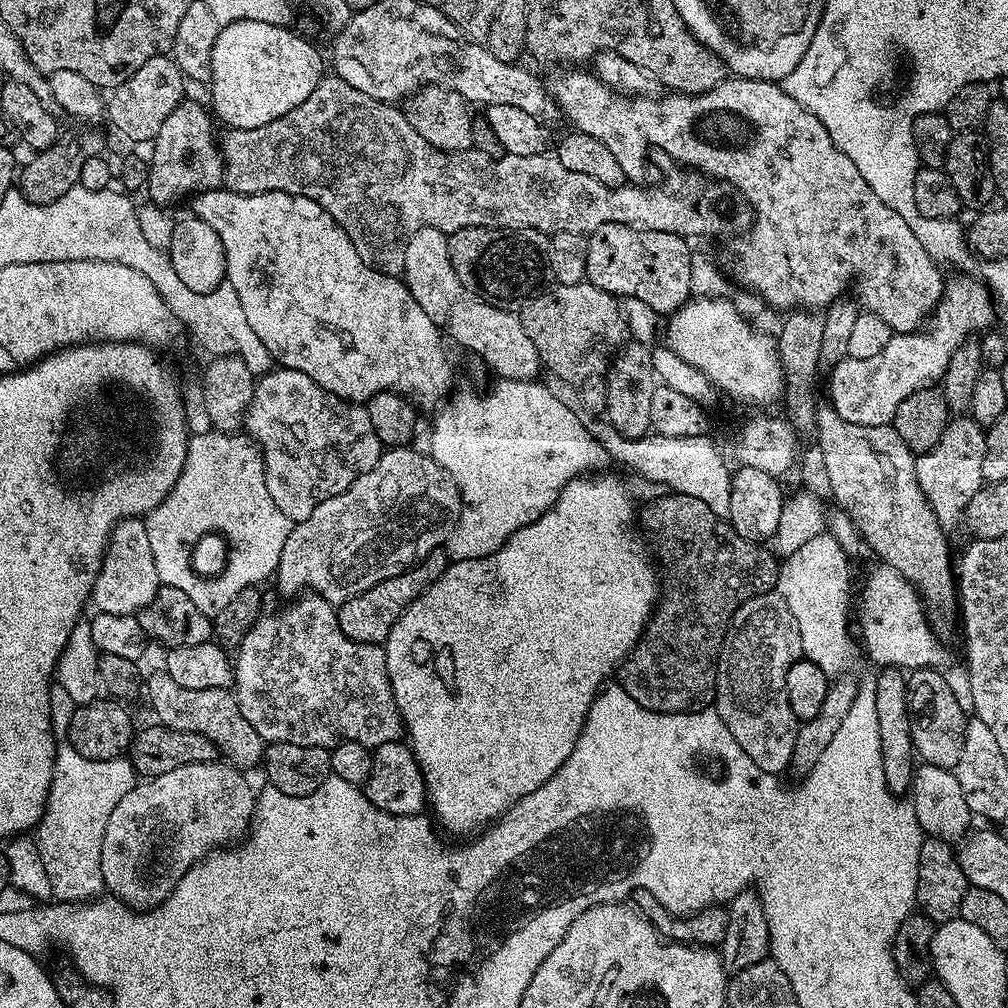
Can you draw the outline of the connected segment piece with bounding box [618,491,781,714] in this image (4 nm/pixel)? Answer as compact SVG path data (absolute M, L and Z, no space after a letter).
M669 491L666 496L660 496L657 500L649 499L643 505L644 509L639 509L638 524L646 533L647 539L650 541L651 551L654 553L655 563L658 565L659 575L662 577L662 591L659 593L656 601L656 607L652 617L648 619L648 626L644 633L640 635L640 639L635 641L632 646L632 653L620 663L618 669L618 683L622 690L626 690L626 694L630 694L630 698L634 698L634 702L638 702L638 706L646 706L646 710L654 710L655 712L666 712L669 714L691 714L701 711L715 701L716 698L716 664L720 660L720 648L724 644L724 635L728 633L728 626L732 623L736 611L745 604L750 598L754 598L763 592L771 592L777 587L779 578L779 570L781 561L777 559L771 551L769 553L767 547L761 546L759 543L742 538L732 529L732 525L727 519L718 517L702 502L699 498L692 498L689 494Z

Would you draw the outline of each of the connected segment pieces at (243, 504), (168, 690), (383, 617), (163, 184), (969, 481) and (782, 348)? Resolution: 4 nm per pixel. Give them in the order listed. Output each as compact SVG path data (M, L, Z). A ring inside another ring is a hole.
M215 430L195 433L189 439L186 462L178 482L174 482L168 497L153 512L149 512L144 520L161 585L182 590L182 594L187 594L190 602L194 602L194 606L198 606L198 610L210 618L225 609L242 590L262 585L267 576L268 579L275 577L276 567L282 558L282 546L286 546L286 538L290 538L293 523L293 520L286 518L286 514L282 514L282 510L278 510L278 506L274 506L270 490L266 490L264 458L255 443L244 434ZM219 535L228 544L225 568L218 574L207 576L194 568L194 553L200 547L201 540Z
M160 670L146 680L146 696L152 703L152 712L159 723L174 730L186 730L194 734L202 734L214 742L217 753L227 763L241 769L249 770L261 763L264 758L265 740L242 718L236 697L227 688L218 690L186 690L186 686L178 686L174 678L170 678L167 670Z
M438 547L430 554L426 554L412 567L394 578L386 578L378 582L378 586L370 586L370 590L362 590L354 598L350 598L344 604L336 608L338 626L346 638L363 644L383 645L387 640L394 622L402 618L402 614L412 605L424 591L427 590L438 578L442 578L444 571L449 566L448 553L443 547Z
M185 98L162 122L155 140L151 141L152 165L148 168L148 196L153 204L173 206L180 199L191 198L224 182L224 156L220 153L218 132L212 129L209 109L196 100Z
M967 414L949 419L942 438L929 452L916 456L916 481L927 498L928 505L934 510L938 522L946 530L952 530L964 519L964 508L970 498L978 494L986 481L982 474L982 454L986 450L986 432Z
M795 309L785 316L787 318L780 334L776 336L777 352L784 376L785 390L782 397L783 403L786 402L784 414L788 423L801 437L812 438L816 435L816 409L818 407L818 401L812 394L812 386L816 380L816 368L821 367L824 318L819 311L807 309Z

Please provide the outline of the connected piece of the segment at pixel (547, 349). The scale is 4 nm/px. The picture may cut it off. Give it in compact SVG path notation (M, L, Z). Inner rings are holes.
M587 282L566 286L556 284L549 292L541 291L524 312L519 313L534 350L538 350L540 363L558 378L573 382L591 381L597 374L603 373L610 363L610 357L625 343L626 325L622 304L617 297L606 290L598 290Z

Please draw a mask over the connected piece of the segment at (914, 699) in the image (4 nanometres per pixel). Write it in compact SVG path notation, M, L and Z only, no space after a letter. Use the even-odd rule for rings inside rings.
M918 668L907 677L910 734L915 755L923 763L954 770L958 766L958 758L962 758L969 717L964 716L964 708L955 690L942 673L934 668Z

